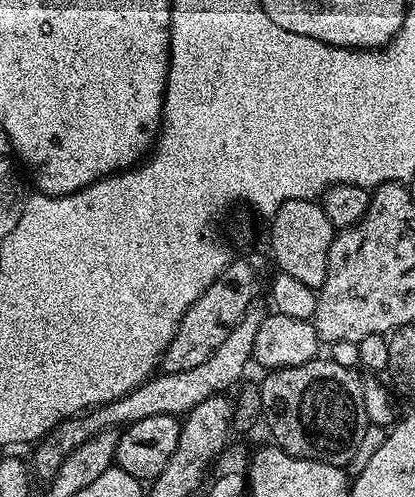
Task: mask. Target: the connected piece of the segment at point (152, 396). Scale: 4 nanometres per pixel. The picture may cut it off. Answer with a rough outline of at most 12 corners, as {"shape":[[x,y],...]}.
{"shape":[[247,311],[204,365],[155,374],[124,398],[56,424],[37,478],[96,433],[184,417],[251,366],[263,312]]}

